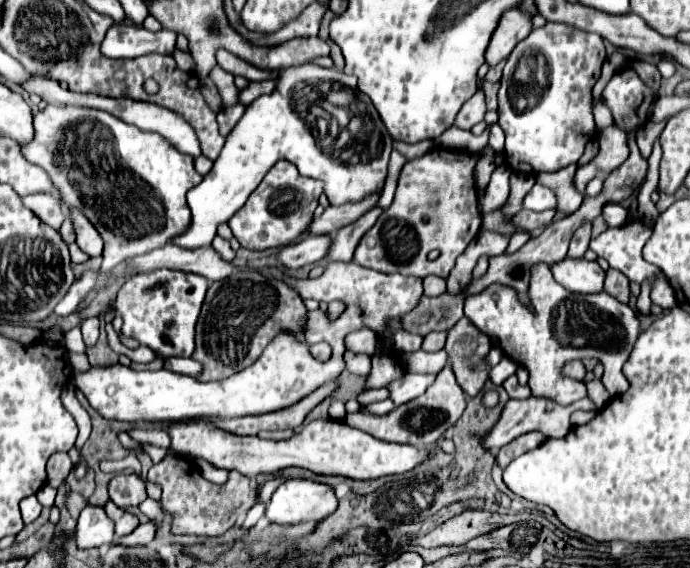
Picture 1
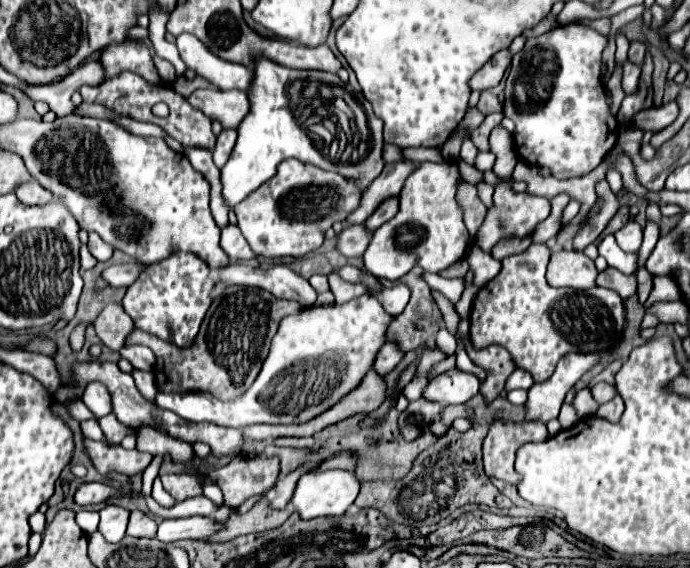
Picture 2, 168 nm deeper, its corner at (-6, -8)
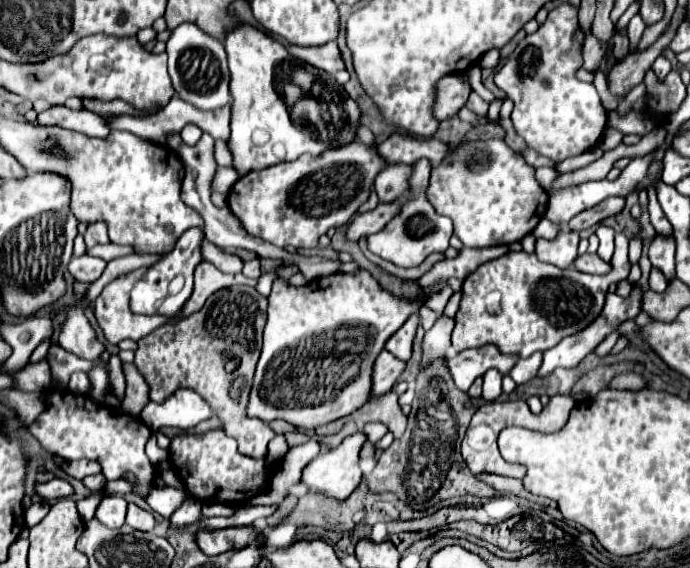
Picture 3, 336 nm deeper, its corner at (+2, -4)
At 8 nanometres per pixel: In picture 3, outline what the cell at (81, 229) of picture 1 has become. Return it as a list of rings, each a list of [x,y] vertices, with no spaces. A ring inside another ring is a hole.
[[[90,223],[90,227],[84,233],[86,245],[94,247],[98,243],[108,243],[108,227],[106,223]]]

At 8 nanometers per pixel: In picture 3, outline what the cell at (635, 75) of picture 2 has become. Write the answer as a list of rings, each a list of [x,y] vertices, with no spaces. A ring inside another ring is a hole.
[[[634,15],[634,17],[630,19],[630,23],[628,23],[628,39],[630,39],[630,51],[634,51],[636,43],[638,43],[638,41],[640,41],[640,37],[642,37],[642,33],[644,33],[644,21],[640,19],[640,15]]]

